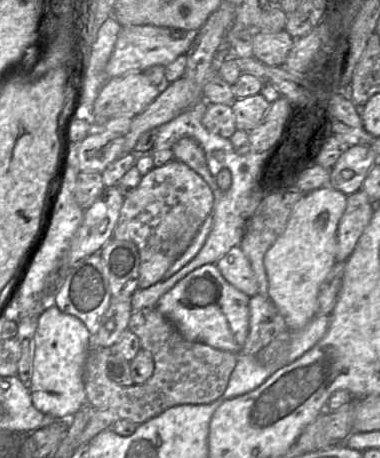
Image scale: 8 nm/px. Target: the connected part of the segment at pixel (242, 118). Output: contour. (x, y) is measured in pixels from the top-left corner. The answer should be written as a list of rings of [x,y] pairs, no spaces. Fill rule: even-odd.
[[[261,94],[234,99],[231,108],[235,117],[236,129],[252,130],[265,116],[270,104]]]

